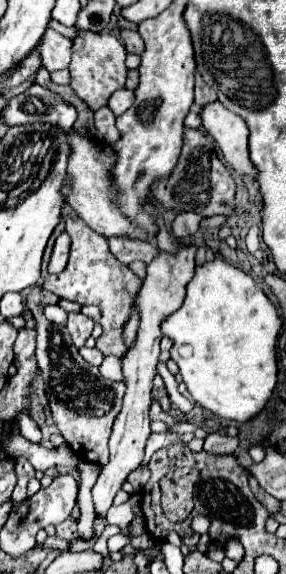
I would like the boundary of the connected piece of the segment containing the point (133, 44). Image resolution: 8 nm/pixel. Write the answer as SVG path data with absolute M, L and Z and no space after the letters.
M123 30L121 32L121 38L123 38L123 44L127 48L129 54L141 54L145 52L145 44L143 44L143 38L139 36L139 32L133 32L133 30Z

